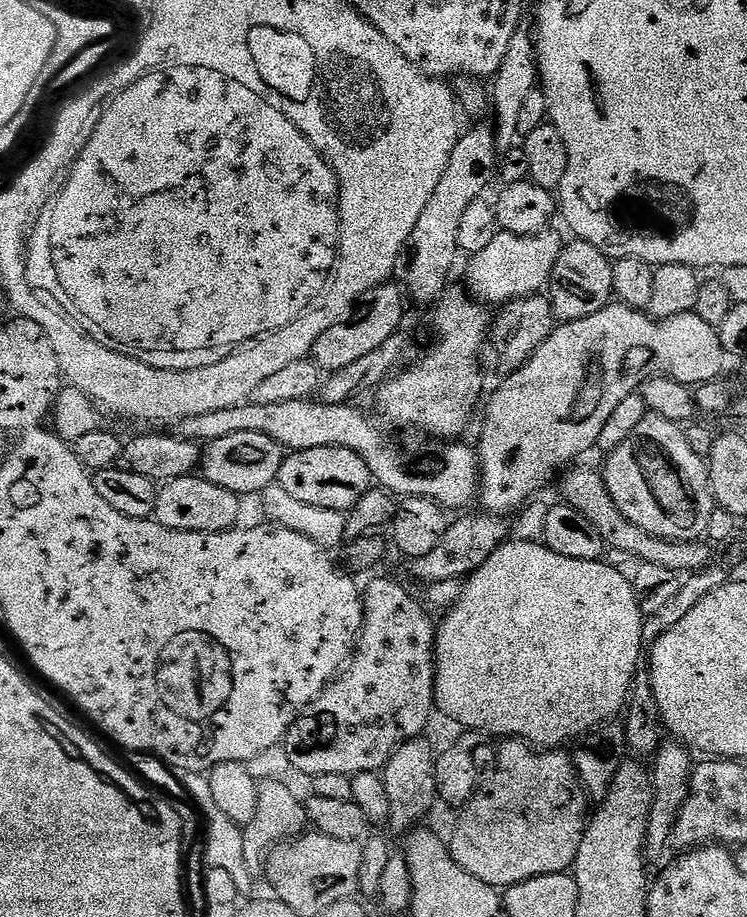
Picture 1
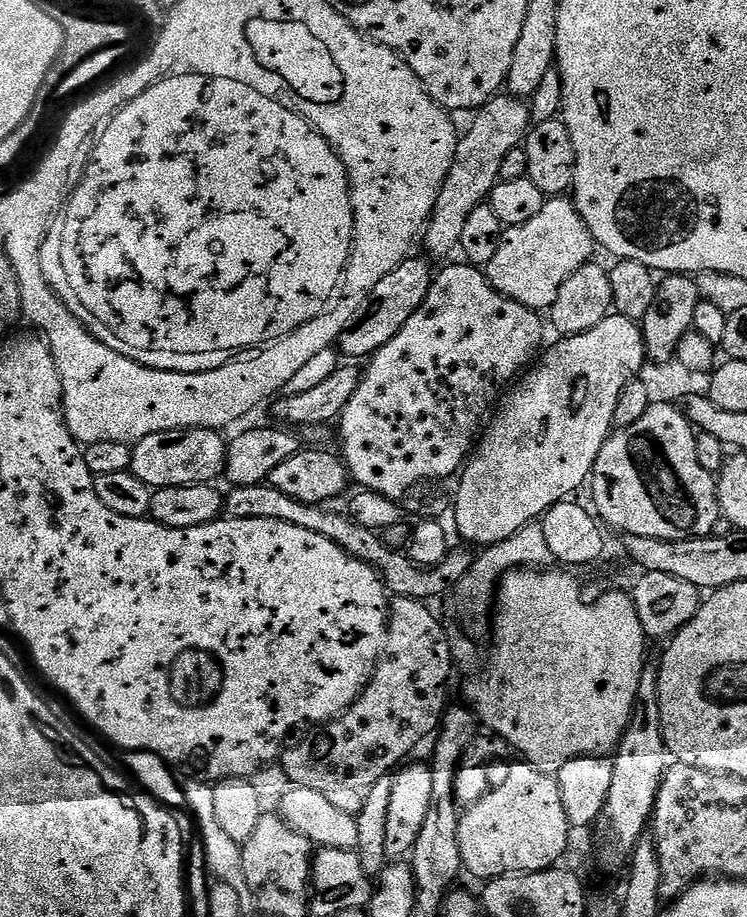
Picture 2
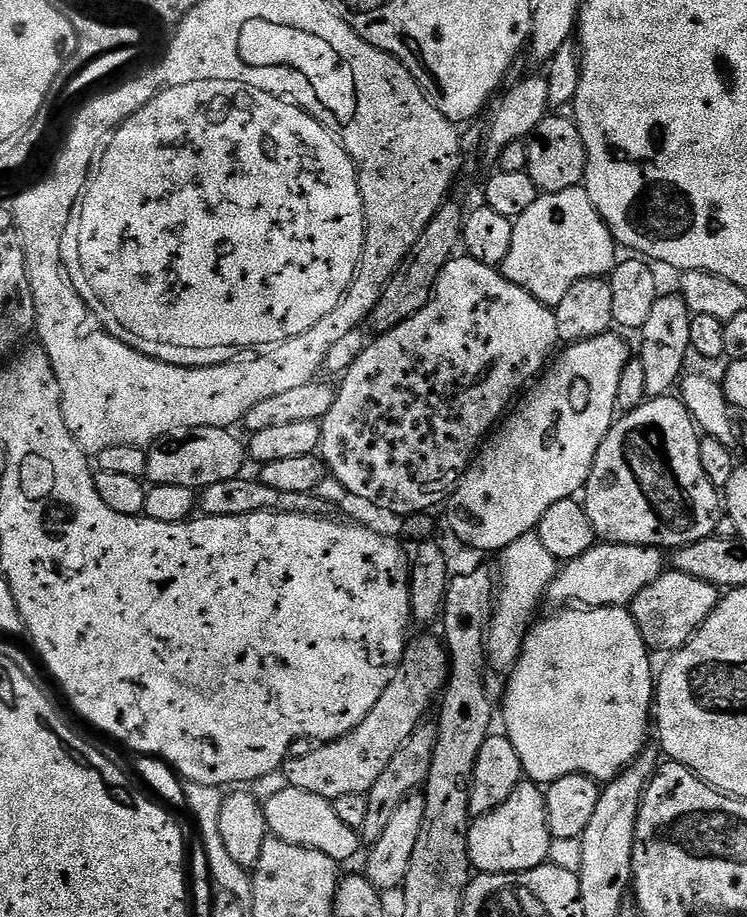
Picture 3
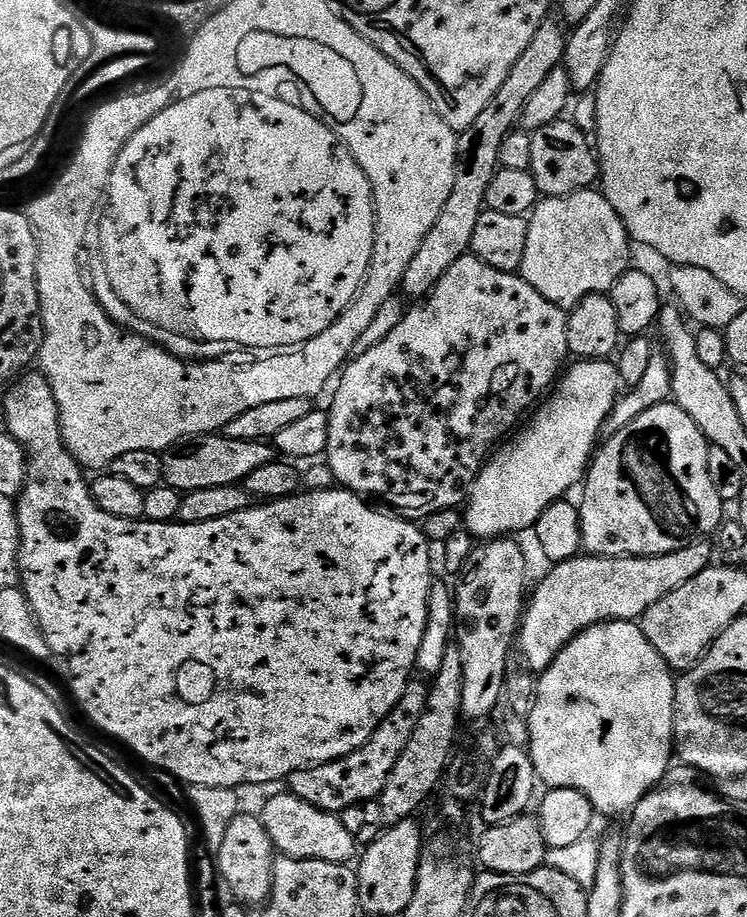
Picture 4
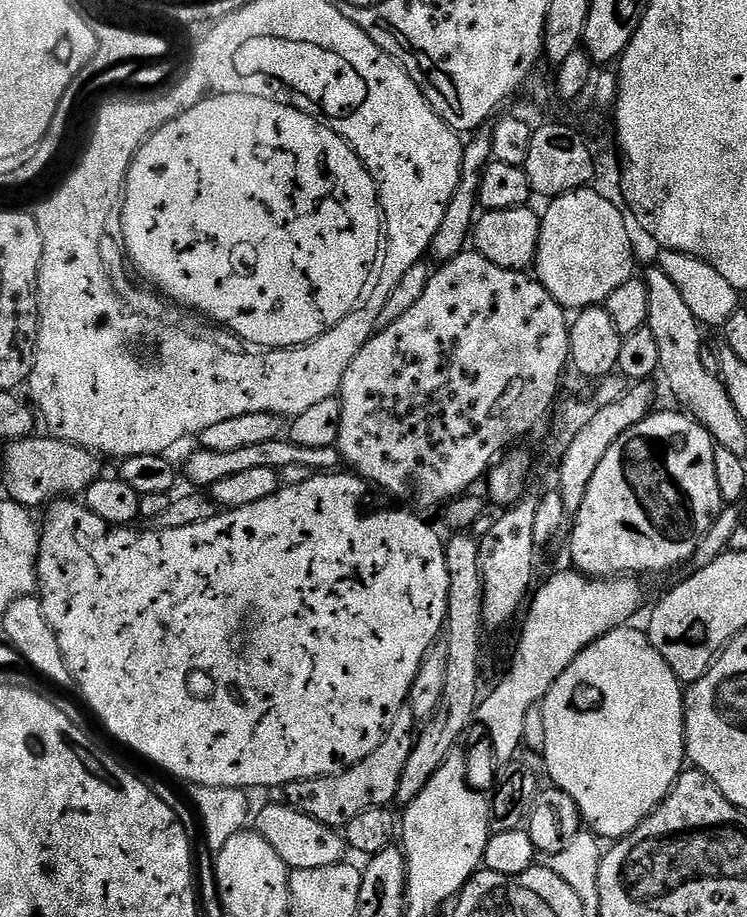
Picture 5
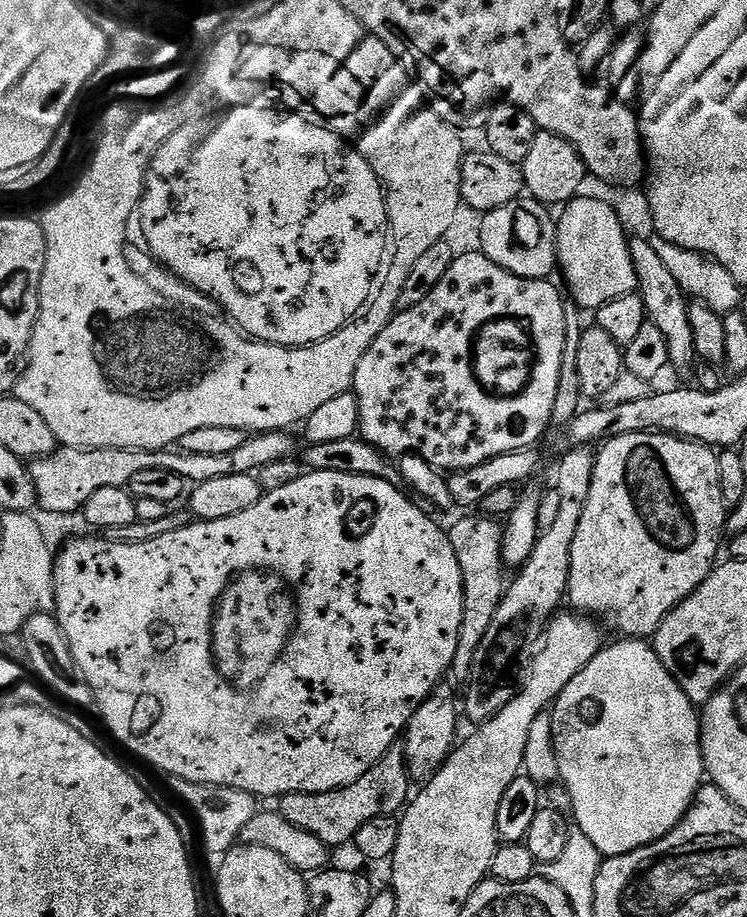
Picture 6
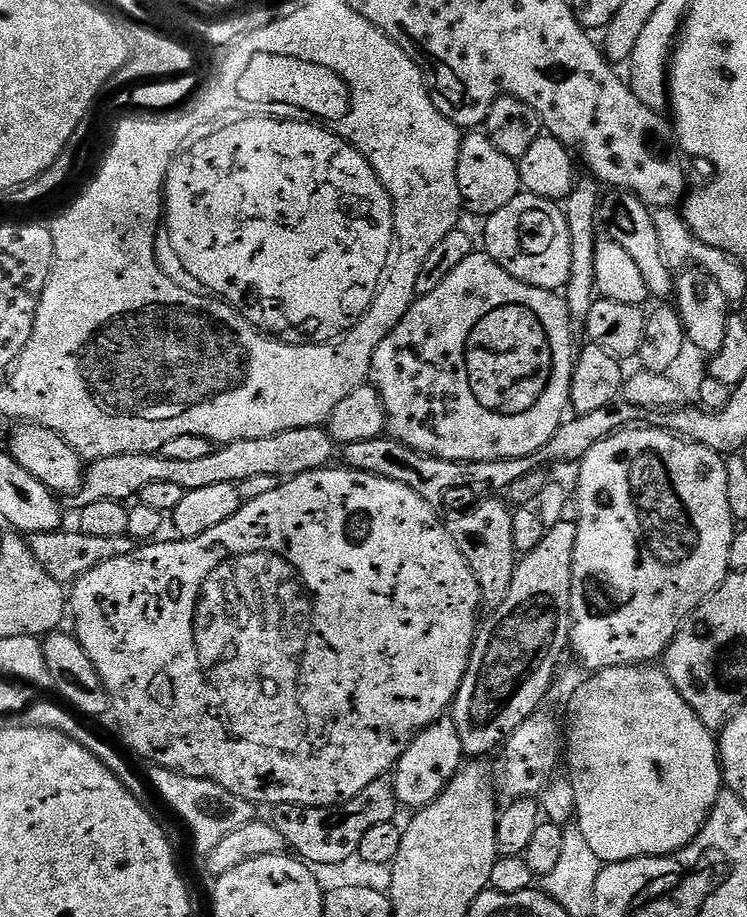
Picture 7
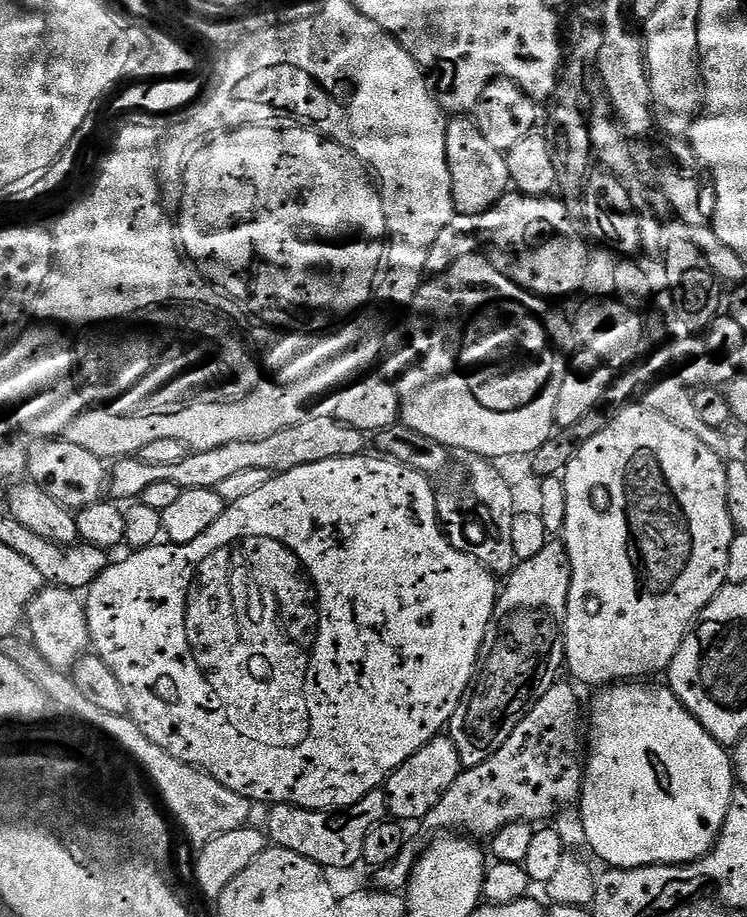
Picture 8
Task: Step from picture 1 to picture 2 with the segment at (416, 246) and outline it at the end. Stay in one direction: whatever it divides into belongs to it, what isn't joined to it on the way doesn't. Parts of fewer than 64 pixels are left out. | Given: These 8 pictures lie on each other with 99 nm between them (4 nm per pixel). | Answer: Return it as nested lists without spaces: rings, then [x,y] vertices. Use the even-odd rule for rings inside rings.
[[[511,94],[493,96],[473,116],[476,117],[472,125],[465,132],[463,129],[456,141],[450,174],[446,174],[446,182],[442,182],[442,194],[438,194],[432,217],[422,233],[422,244],[424,240],[429,257],[448,256],[459,249],[466,218],[470,218],[472,211],[489,199],[492,187],[500,180],[502,158],[506,158],[508,151],[523,145],[532,124],[529,105],[521,97]]]

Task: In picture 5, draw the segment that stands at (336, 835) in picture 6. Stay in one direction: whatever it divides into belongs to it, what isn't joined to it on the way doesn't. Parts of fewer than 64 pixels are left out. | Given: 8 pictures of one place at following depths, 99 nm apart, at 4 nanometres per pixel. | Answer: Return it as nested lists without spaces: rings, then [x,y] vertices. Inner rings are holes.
[[[406,706],[398,714],[394,726],[386,734],[382,746],[374,750],[374,754],[370,754],[362,762],[333,776],[310,778],[285,784],[282,789],[283,799],[302,814],[326,826],[342,830],[350,821],[358,818],[362,810],[387,808],[395,801],[398,794],[398,782],[402,782],[402,770],[406,770],[406,758],[410,758],[417,735],[417,718],[411,707]]]

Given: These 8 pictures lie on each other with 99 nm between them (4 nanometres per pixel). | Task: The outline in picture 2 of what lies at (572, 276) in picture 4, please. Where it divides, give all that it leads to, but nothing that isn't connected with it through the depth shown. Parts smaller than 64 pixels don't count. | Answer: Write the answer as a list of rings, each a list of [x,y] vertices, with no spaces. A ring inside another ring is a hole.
[[[548,198],[545,199],[542,210],[537,216],[530,218],[530,222],[505,227],[498,251],[486,266],[486,275],[494,290],[510,297],[514,302],[533,310],[551,310],[558,298],[558,290],[562,290],[562,282],[566,282],[570,274],[593,259],[592,248],[594,249],[594,241],[590,230],[571,199]]]

